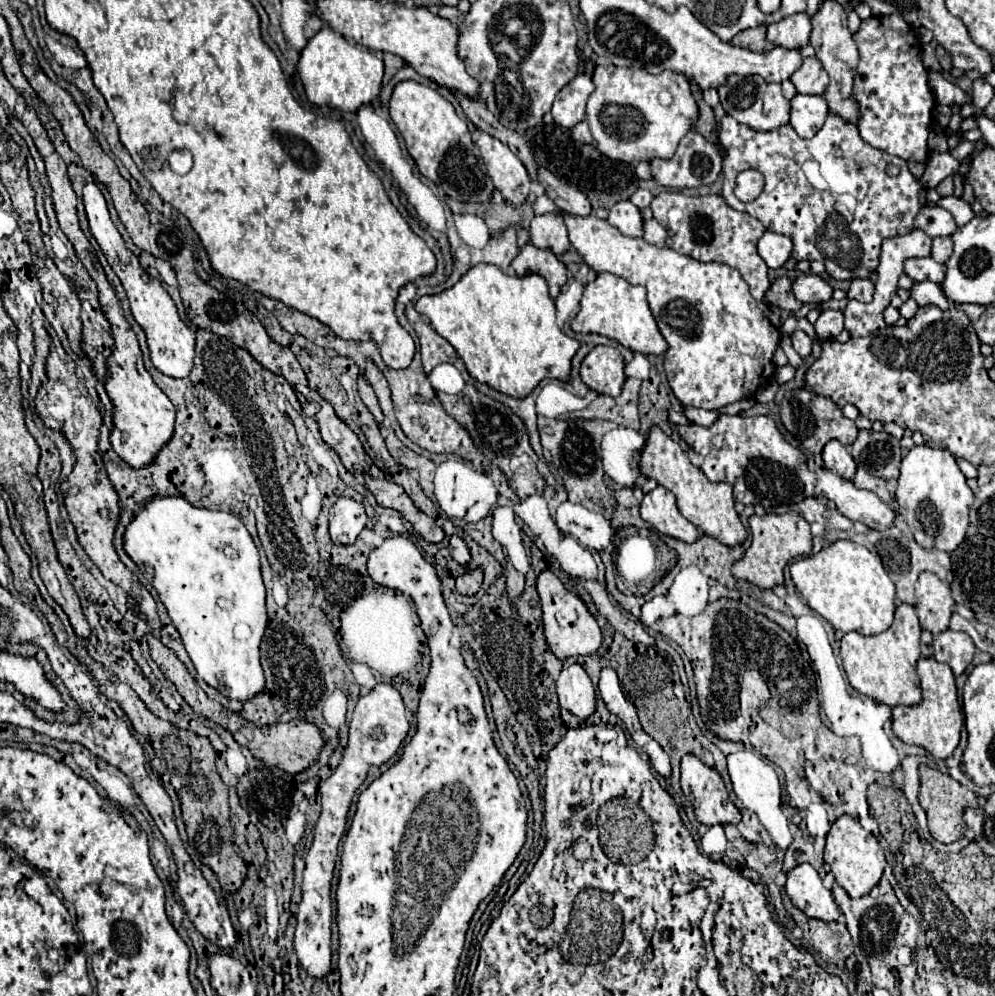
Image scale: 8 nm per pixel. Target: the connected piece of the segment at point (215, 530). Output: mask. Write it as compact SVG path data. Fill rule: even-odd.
M179 494L153 496L127 524L123 548L157 590L159 600L173 620L173 626L181 634L197 674L209 686L221 690L227 698L247 700L261 692L265 686L265 676L259 664L259 642L267 628L265 586L261 580L257 546L243 522L227 512L197 508ZM227 548L233 548L235 554L227 554Z

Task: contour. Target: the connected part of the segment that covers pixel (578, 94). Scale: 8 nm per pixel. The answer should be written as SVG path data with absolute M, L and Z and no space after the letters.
M577 74L555 98L551 114L553 120L565 128L573 128L585 118L585 104L595 90L591 76Z

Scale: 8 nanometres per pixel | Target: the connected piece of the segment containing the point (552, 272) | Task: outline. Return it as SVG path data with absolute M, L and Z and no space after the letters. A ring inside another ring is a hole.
M533 244L523 246L511 266L519 276L523 276L523 272L535 272L543 276L549 284L549 294L553 300L557 300L561 288L567 282L567 268L557 260L557 256L549 250L539 250Z

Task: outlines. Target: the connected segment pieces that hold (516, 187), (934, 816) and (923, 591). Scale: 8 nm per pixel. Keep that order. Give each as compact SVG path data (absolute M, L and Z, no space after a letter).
M485 132L479 134L475 144L481 150L481 160L485 162L495 188L505 196L505 200L523 204L529 194L531 180L521 160L505 144Z
M925 764L919 766L919 774L921 774L919 800L921 800L923 810L927 812L931 836L943 844L957 842L959 838L965 836L965 830L967 830L967 824L963 820L963 812L965 812L965 808L977 806L977 796L971 790L967 790L965 786L961 786L957 780L953 780L949 774L941 774L939 770L933 770Z
M923 572L915 584L917 612L921 626L931 634L939 634L949 628L949 618L955 606L949 582L939 580L933 572Z

